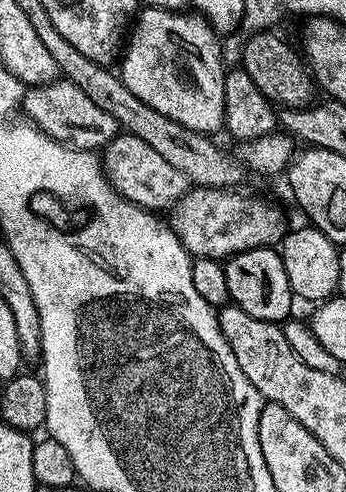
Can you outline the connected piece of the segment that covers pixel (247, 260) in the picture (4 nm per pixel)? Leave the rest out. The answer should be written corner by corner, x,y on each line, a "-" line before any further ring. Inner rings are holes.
268,246
231,253
224,262
227,292
233,305
239,306
248,316
265,322
282,324
291,317
290,305
296,302
288,284
288,272
284,272
281,253

